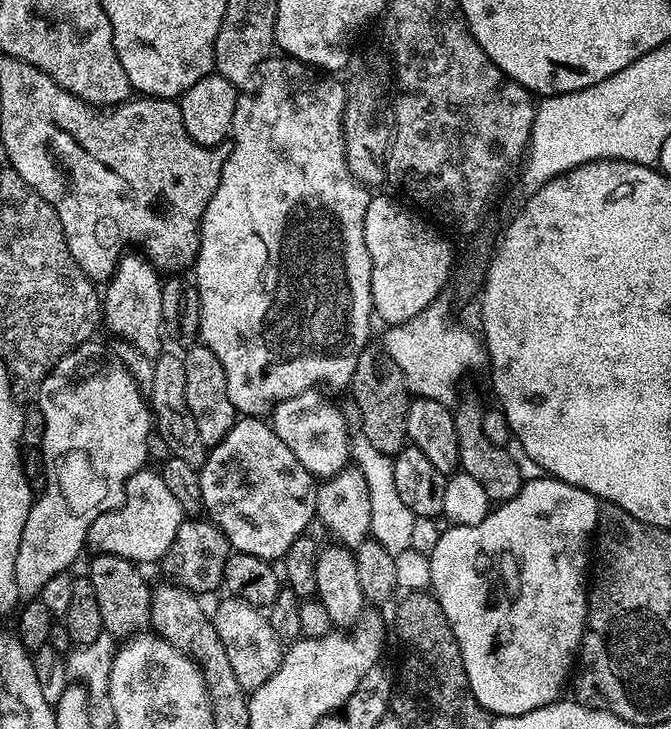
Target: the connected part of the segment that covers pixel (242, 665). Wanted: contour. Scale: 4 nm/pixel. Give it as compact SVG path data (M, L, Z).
M229 595L211 613L212 624L218 630L218 638L222 638L222 646L226 646L226 655L230 658L230 667L245 692L251 694L280 664L282 642L274 634L267 615L261 609Z

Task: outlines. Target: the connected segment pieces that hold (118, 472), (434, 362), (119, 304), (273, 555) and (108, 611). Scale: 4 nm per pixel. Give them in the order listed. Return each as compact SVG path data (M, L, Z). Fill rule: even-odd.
M91 343L79 344L73 352L62 357L54 365L48 377L38 386L38 392L40 392L38 407L40 407L44 415L44 441L40 444L40 451L44 457L44 486L39 495L32 501L32 509L26 518L26 526L22 530L22 542L18 542L18 558L14 558L14 582L20 587L21 593L28 598L39 597L42 586L46 586L46 582L50 582L50 578L54 578L54 574L62 574L73 567L71 564L79 558L80 551L85 551L88 543L88 531L94 522L94 518L119 508L122 501L124 501L124 491L128 485L128 479L149 463L147 442L152 433L154 433L154 417L149 401L140 392L134 378L128 372L123 362L115 358L109 359L109 364L102 365L93 376L88 376L85 380L72 381L72 375L80 368L80 359L88 360L91 358L92 347Z
M438 298L426 310L401 324L385 327L382 347L388 356L402 370L408 383L409 393L425 400L437 400L449 406L458 400L456 387L460 379L482 360L482 344L472 332L456 325L452 317L453 305L444 298Z
M136 250L125 251L112 272L112 279L107 281L102 292L102 324L109 328L117 340L125 340L132 346L151 358L161 355L160 348L166 341L164 323L162 322L162 276L161 273L148 261L148 257Z
M240 416L222 442L207 449L198 471L203 511L226 534L235 551L279 561L292 543L309 531L308 523L313 523L317 481L294 458L267 419Z
M101 552L93 557L88 564L86 578L94 586L94 598L98 598L98 610L102 610L105 633L109 637L124 636L120 638L131 638L143 633L150 624L152 601L152 588L144 581L144 576L140 573L143 571L131 560L121 556L111 556Z

